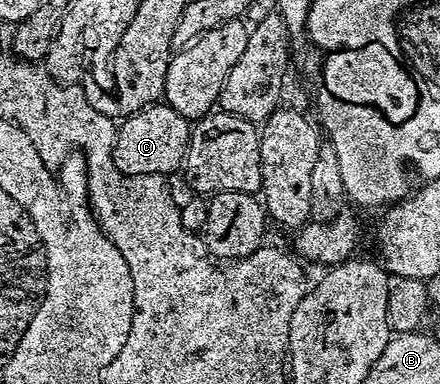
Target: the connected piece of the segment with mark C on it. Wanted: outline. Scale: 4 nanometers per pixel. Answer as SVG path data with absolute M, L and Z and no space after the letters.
M159 103L133 113L121 122L114 139L114 162L124 175L171 175L183 168L186 148L190 145L191 122L171 105Z

